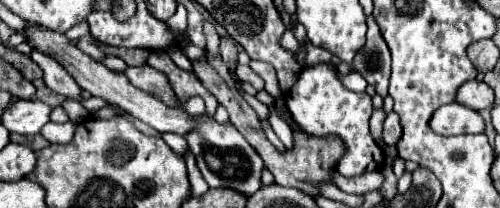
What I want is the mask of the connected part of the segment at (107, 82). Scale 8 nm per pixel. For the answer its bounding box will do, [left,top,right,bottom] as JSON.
[26,27,192,135]

